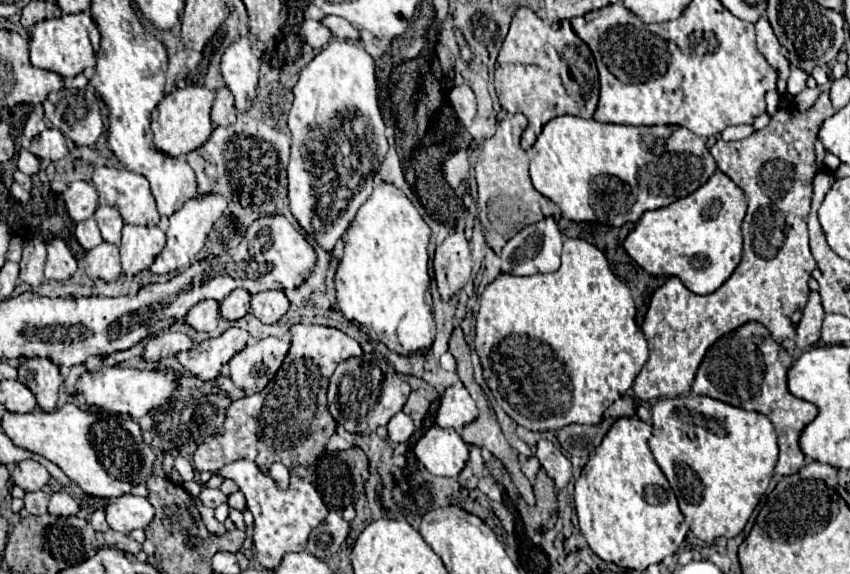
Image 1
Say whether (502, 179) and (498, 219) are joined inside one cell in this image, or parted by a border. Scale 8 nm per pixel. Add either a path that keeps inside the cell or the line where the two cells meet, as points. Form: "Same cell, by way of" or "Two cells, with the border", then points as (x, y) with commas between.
Same cell, by way of (504, 199)

